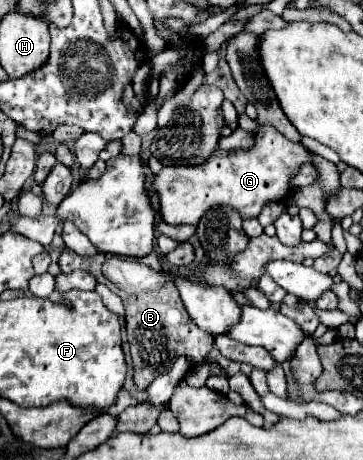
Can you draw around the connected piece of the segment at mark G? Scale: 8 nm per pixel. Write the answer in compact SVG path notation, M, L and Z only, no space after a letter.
M263 125L255 137L257 137L257 143L249 151L229 151L229 153L219 151L199 167L163 167L153 179L153 187L159 195L161 219L169 225L197 225L201 215L205 215L205 211L213 209L215 205L229 205L237 209L243 219L251 219L259 215L263 205L271 201L285 201L285 195L289 195L291 191L291 183L289 183L291 175L297 173L301 163L311 161L311 151L299 143L285 139L271 125Z

